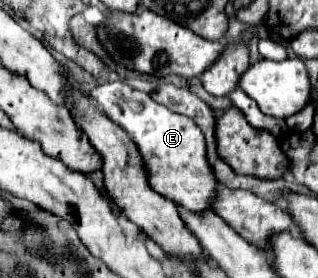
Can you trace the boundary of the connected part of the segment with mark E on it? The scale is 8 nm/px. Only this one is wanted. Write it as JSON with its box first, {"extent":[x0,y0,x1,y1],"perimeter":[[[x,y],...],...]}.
{"extent":[90,82,216,212],"perimeter":[[[108,82],[96,86],[90,98],[102,108],[102,112],[122,130],[126,130],[132,142],[138,146],[144,170],[150,186],[168,200],[180,202],[184,208],[200,212],[210,206],[216,178],[206,160],[204,134],[198,130],[192,118],[174,114],[166,106],[154,102],[146,92],[134,90],[124,82]]]}

